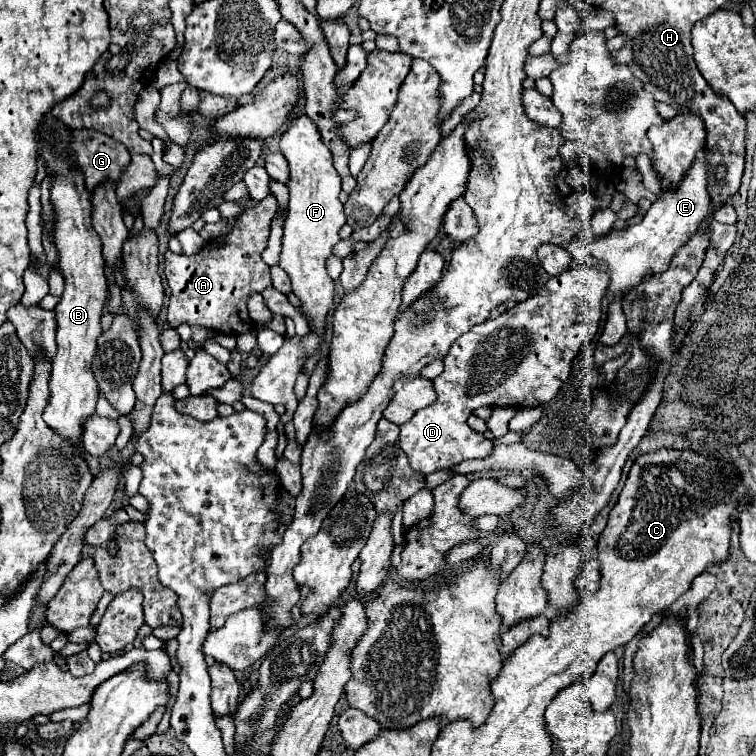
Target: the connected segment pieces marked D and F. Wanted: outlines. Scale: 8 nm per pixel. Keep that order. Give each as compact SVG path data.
M596 263L594 267L578 265L556 277L550 277L550 281L538 291L538 295L522 303L516 303L514 307L506 309L500 317L486 319L484 323L472 327L468 333L458 337L458 341L454 341L454 345L450 347L450 353L444 357L444 371L434 379L434 389L438 395L436 403L418 411L408 423L400 427L400 447L406 453L410 467L426 477L434 471L458 465L464 459L490 455L492 443L488 445L476 443L476 439L470 437L472 429L466 425L468 415L472 415L478 407L524 409L524 407L538 407L554 399L558 389L564 385L564 381L570 375L572 359L578 355L580 347L586 341L590 341L598 331L600 301L608 285L610 285L610 273L606 265L600 263Z
M306 113L292 119L280 139L280 153L290 165L290 179L286 183L290 189L290 203L288 219L284 223L280 267L290 275L292 289L300 297L300 313L310 319L316 331L322 331L326 325L326 313L330 311L334 299L334 283L326 273L324 261L330 257L332 247L340 241L338 231L346 223L344 205L338 199L342 179L336 173L332 151L322 141L314 121Z

